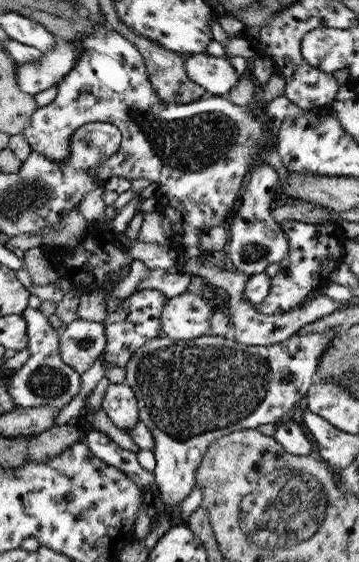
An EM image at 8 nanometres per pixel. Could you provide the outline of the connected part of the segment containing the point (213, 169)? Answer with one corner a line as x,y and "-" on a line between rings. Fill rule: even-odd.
100,23
83,39
71,40
68,41
68,43
73,44
73,46
75,46
75,50
77,50
77,57
75,58
73,68
66,72
66,74
59,80
55,97
48,104
46,104
46,106
38,107
31,114
25,129
21,132
22,136
25,138
25,141
29,144
32,151
37,152
38,154
43,154
50,160
62,164
67,161
67,154
69,153
67,151
67,148
69,147
67,142
69,136
72,132
74,132
74,129
77,129
79,126
89,122
105,122
116,126
116,128
121,132
121,141
118,150
112,154
112,156
109,156
102,162
97,163
94,178
98,178
98,180
101,181
105,181
111,177
123,177
130,180
145,179
148,181
156,194
157,200
161,201
162,205
164,205
165,210
162,210
162,216
166,218
166,221
168,221
168,223
170,223
170,227
172,227
173,242
175,243
178,253
180,253
180,256
178,257
179,262
183,258
198,258
200,253
196,250
196,247
198,247
198,241
200,241
200,234
212,226
226,224
229,218
233,215
233,210
237,207
237,203
240,199
240,190
243,187
246,174
248,174
251,166
259,160
259,157
261,156
260,150
265,148
267,144
272,144
270,142
270,137
274,136
274,122
264,116
262,112
260,112
261,115
258,115
254,109
251,112
248,105
240,106
232,104
228,99
220,95
211,95
209,98
200,97
198,100
189,103
165,103
160,100
156,94
154,94
145,71
143,58
134,48
134,45
128,42
120,33
103,27
102,23

